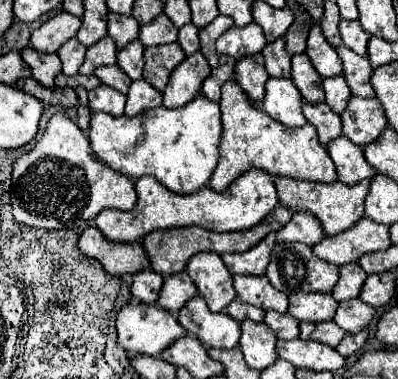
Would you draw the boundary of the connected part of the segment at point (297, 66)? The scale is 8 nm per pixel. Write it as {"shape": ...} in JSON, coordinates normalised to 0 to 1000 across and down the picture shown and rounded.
{"shape":[[[744,142],[734,148],[734,216],[744,222],[749,243],[774,274],[804,274],[814,264],[814,237],[809,237],[809,206],[789,185],[784,164],[774,158],[769,142]]]}

